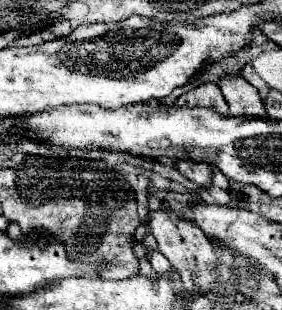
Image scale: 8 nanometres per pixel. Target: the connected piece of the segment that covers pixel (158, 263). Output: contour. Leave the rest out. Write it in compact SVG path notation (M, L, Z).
M149 250L151 252L151 266L153 266L153 270L157 272L157 274L163 274L163 276L167 276L169 272L171 272L171 264L169 264L169 260L161 254L161 252L155 252L155 250Z

